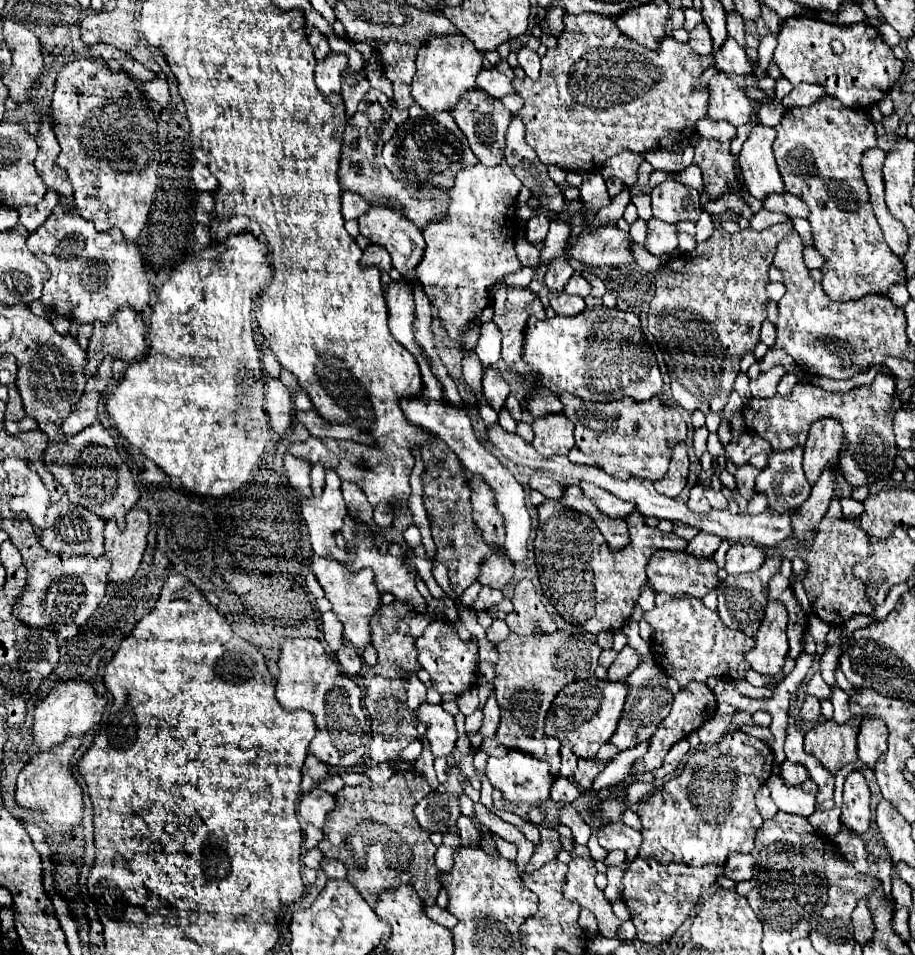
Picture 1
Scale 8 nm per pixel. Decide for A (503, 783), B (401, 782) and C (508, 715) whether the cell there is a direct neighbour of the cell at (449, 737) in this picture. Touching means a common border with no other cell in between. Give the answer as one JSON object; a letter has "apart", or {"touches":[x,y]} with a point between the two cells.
{"A":"apart","B":"apart","C":"apart"}

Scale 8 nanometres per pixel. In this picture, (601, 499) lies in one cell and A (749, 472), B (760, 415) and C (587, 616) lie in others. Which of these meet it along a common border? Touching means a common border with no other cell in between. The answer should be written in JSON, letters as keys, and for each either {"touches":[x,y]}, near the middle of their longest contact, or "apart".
{"A":"apart","B":"apart","C":{"touches":[629,513]}}

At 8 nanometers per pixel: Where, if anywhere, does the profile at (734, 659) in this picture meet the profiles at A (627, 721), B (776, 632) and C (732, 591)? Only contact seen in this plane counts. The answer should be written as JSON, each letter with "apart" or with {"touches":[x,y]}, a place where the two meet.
{"A":{"touches":[660,665]},"B":{"touches":[748,651]},"C":{"touches":[733,628]}}

